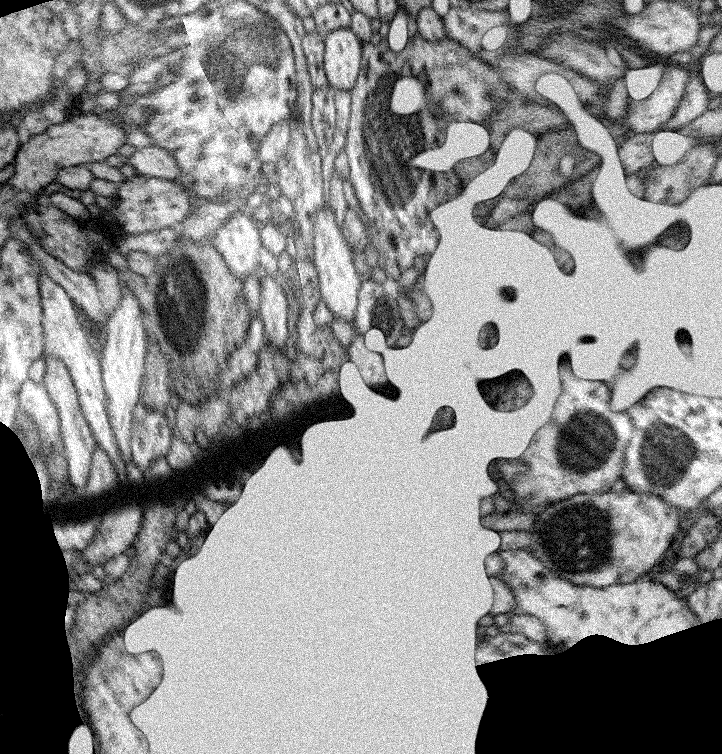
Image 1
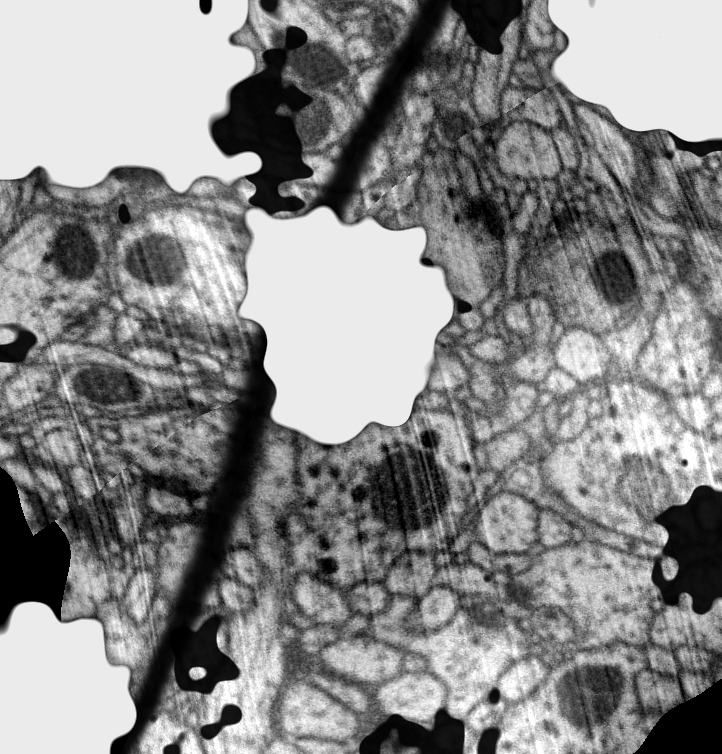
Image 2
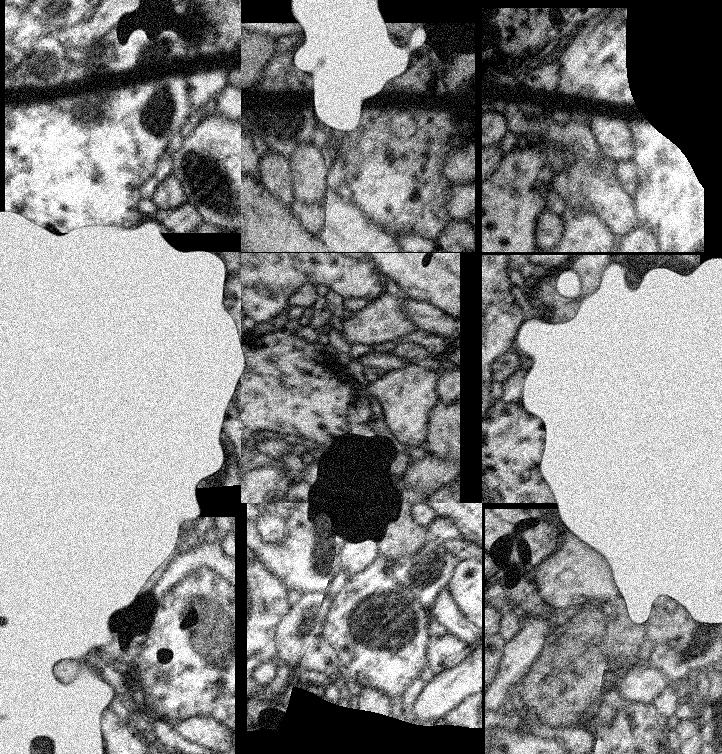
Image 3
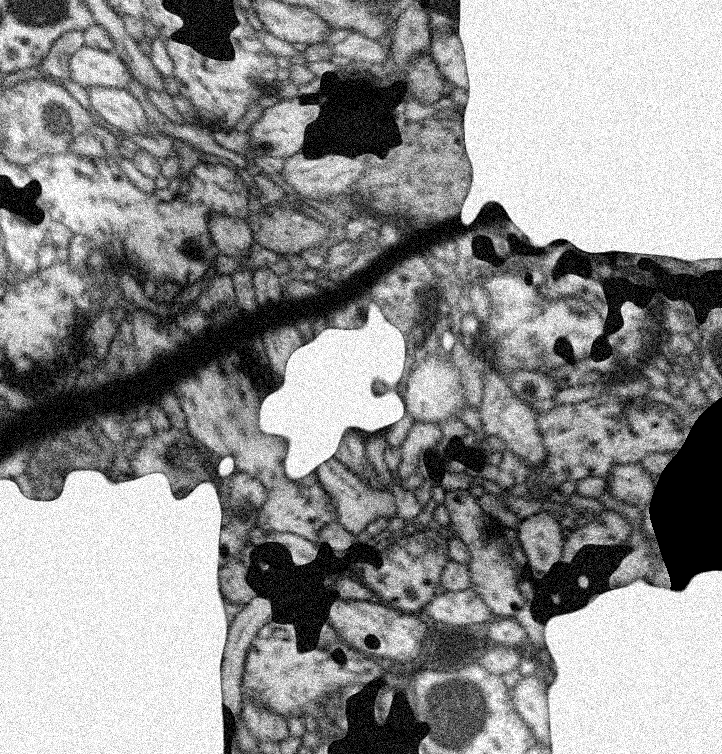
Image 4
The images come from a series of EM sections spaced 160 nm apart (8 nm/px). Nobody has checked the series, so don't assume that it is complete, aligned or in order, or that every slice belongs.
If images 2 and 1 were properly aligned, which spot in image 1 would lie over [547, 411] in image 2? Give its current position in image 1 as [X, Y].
[284, 178]

